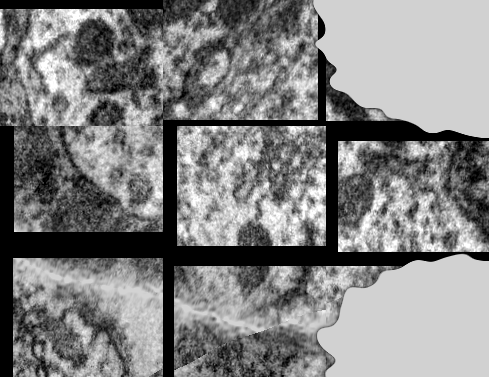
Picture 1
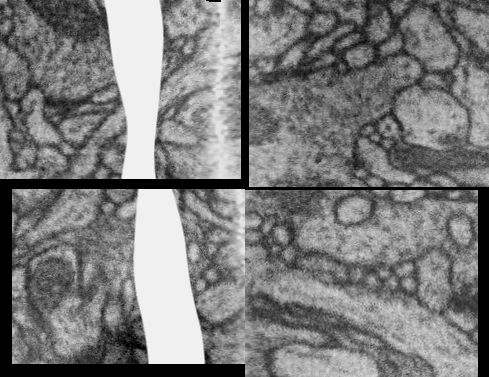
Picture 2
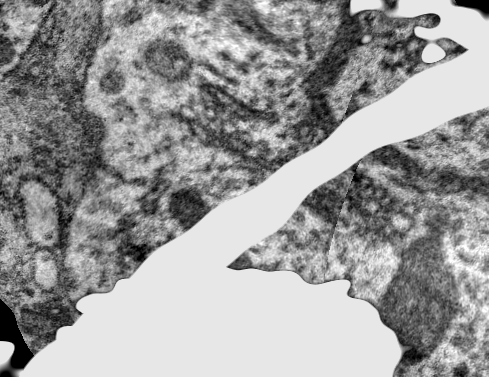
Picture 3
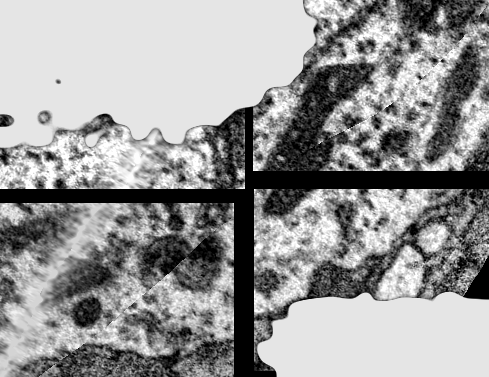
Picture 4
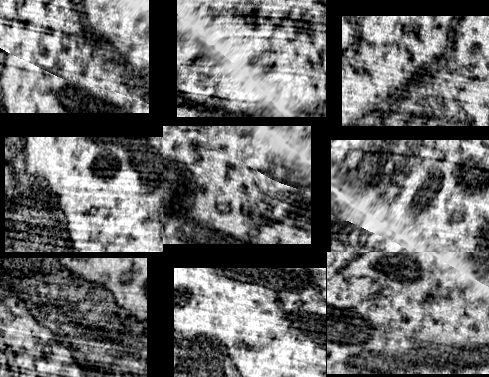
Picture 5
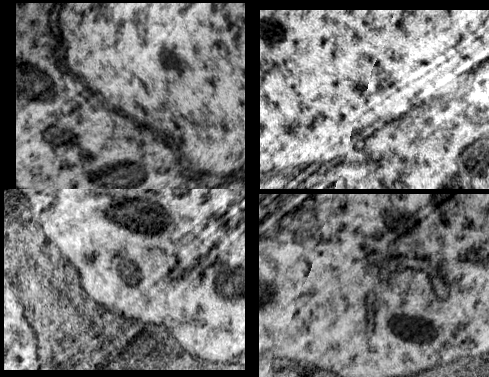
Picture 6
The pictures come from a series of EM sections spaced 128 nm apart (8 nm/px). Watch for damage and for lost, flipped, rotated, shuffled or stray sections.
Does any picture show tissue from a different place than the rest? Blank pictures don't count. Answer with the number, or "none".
2

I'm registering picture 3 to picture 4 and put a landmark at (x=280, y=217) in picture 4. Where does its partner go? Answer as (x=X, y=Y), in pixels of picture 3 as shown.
(x=157, y=130)

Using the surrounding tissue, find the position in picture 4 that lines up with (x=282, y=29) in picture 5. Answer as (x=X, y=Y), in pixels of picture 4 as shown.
(x=105, y=123)

